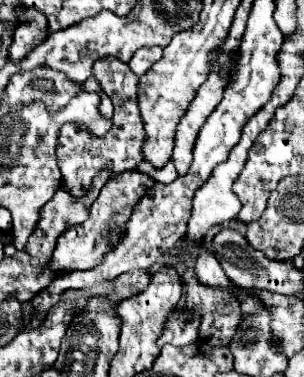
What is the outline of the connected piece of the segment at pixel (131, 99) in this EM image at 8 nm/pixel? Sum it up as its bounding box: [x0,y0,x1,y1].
[56,57,144,197]

